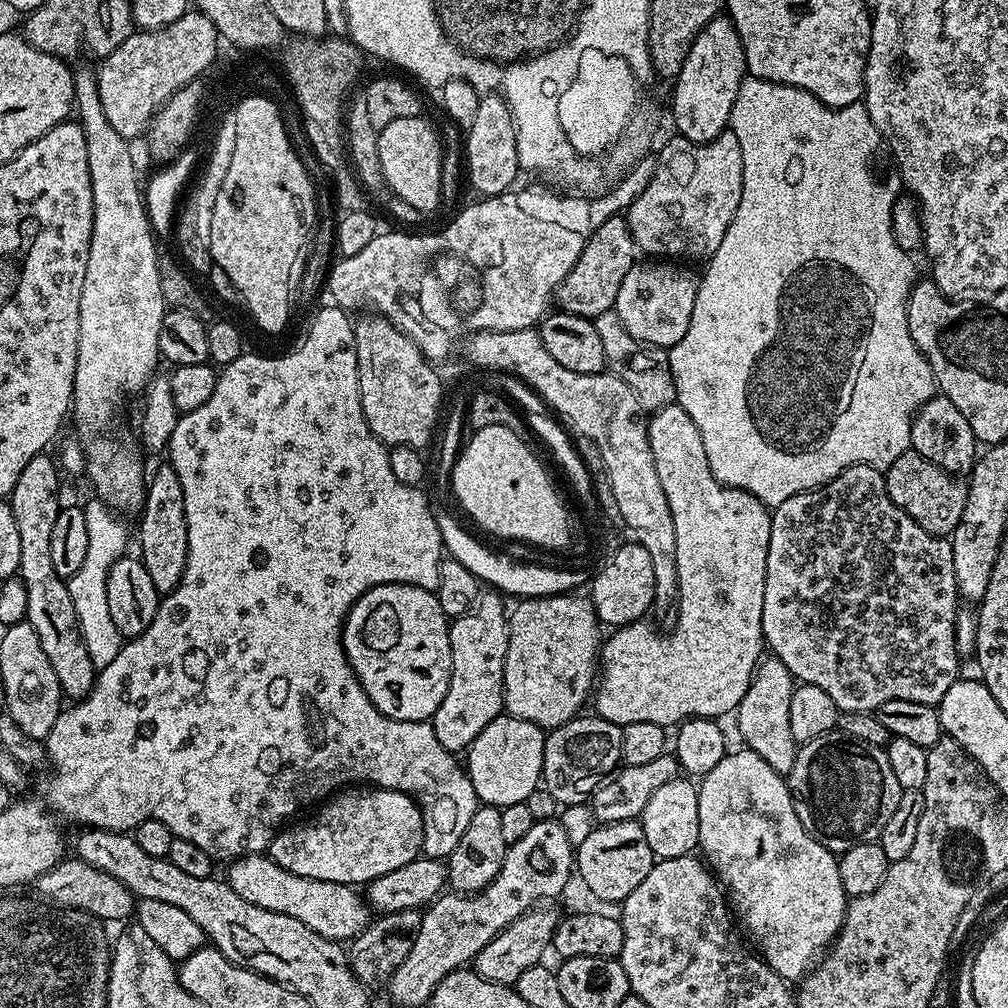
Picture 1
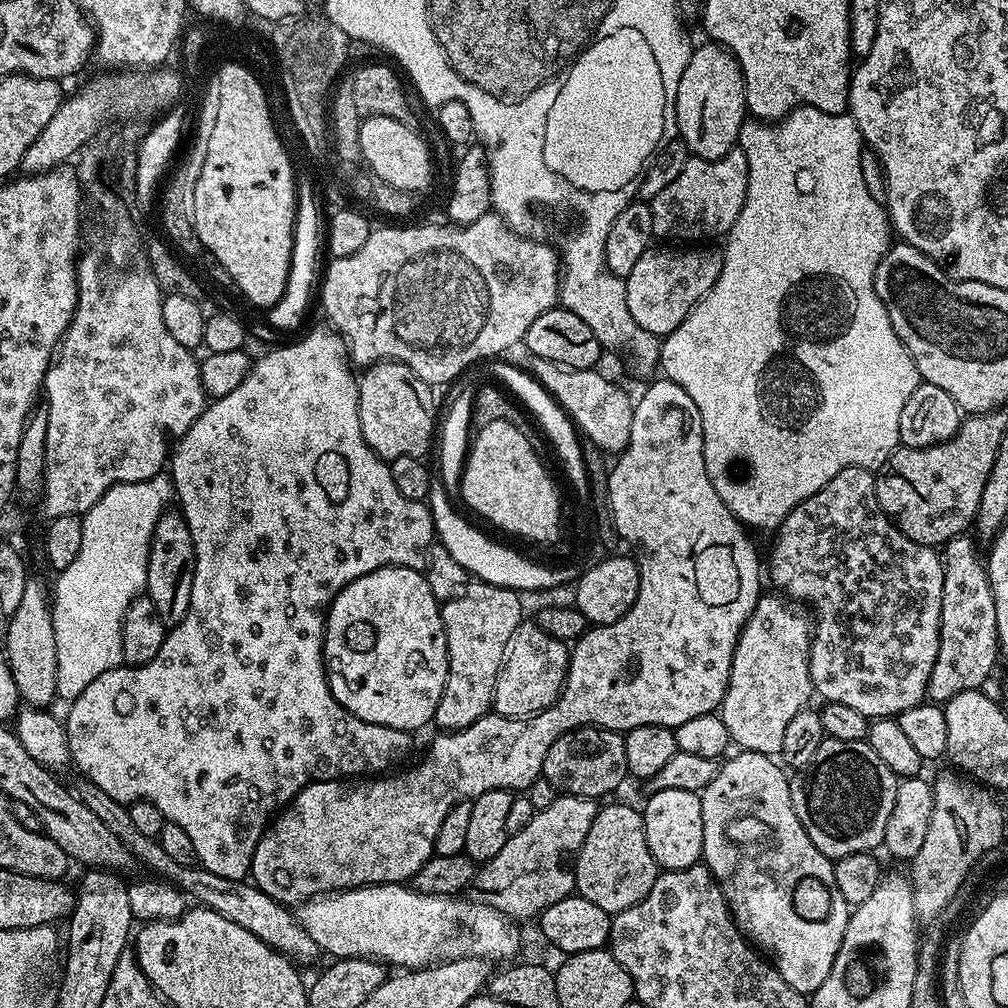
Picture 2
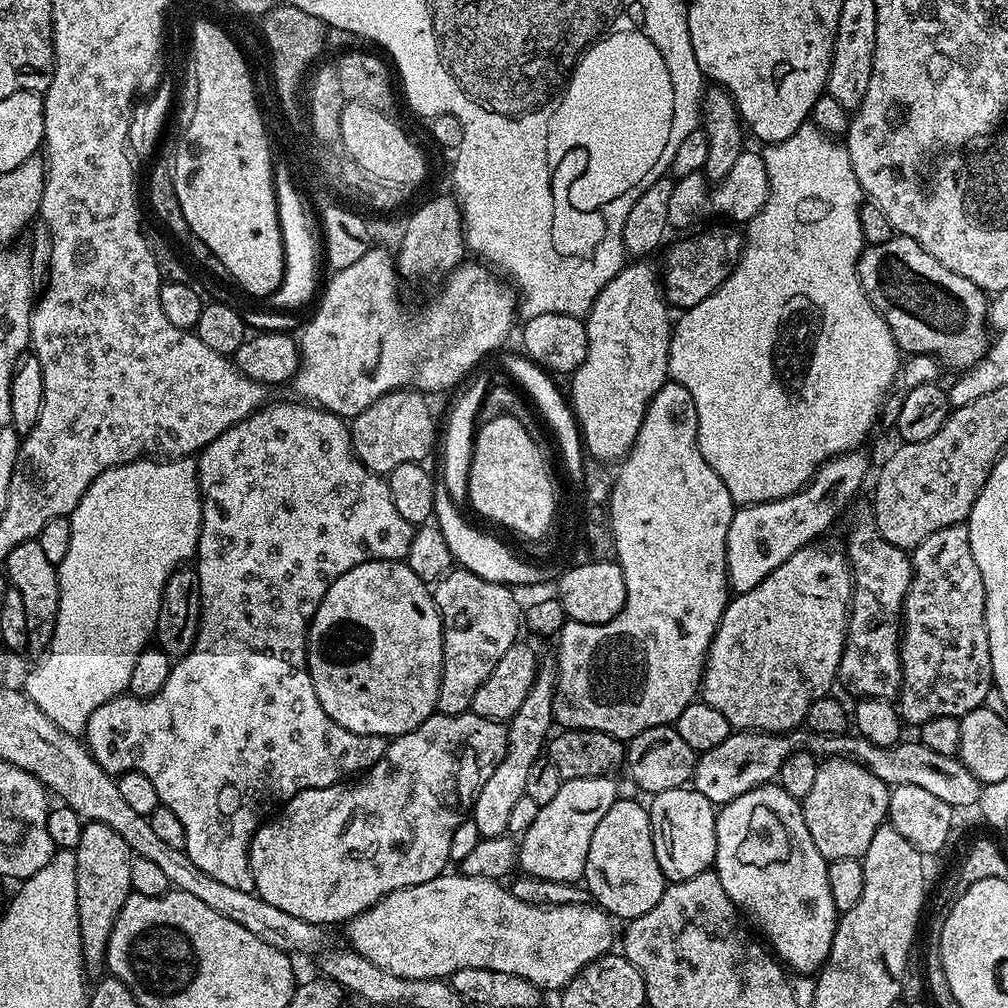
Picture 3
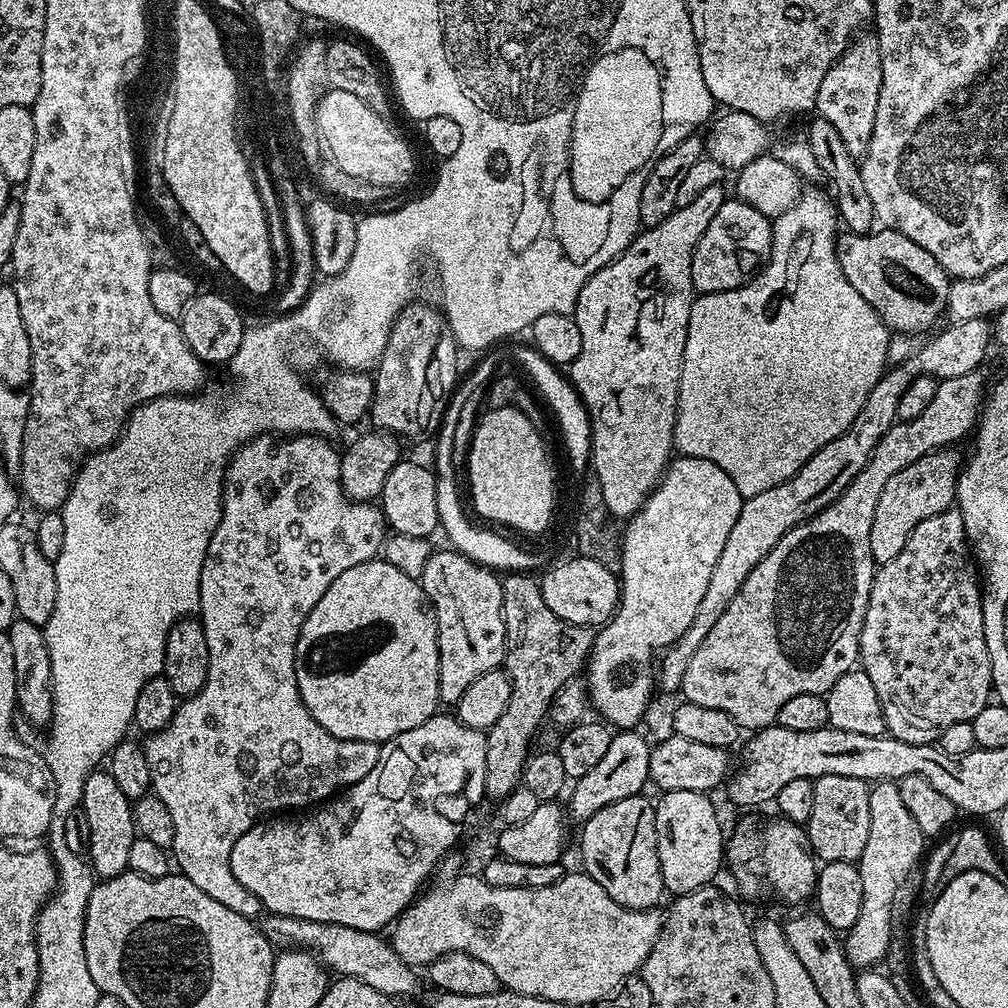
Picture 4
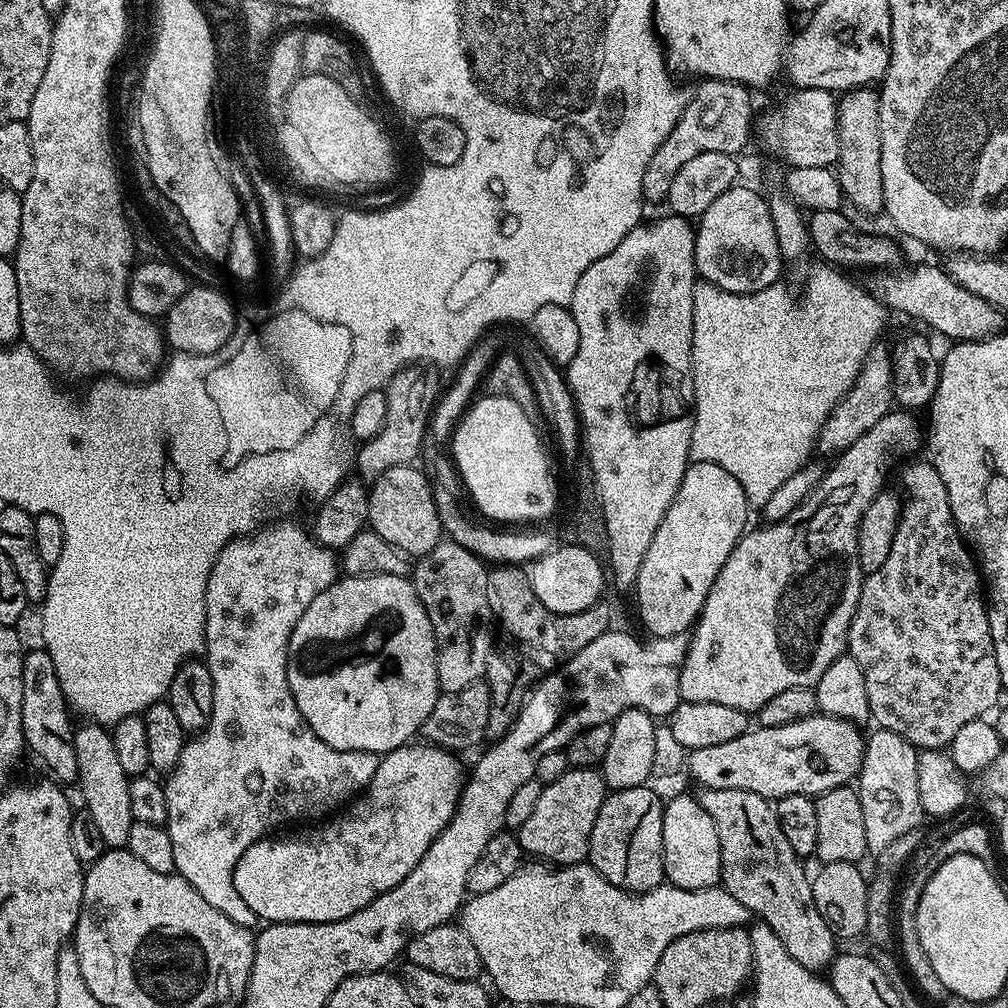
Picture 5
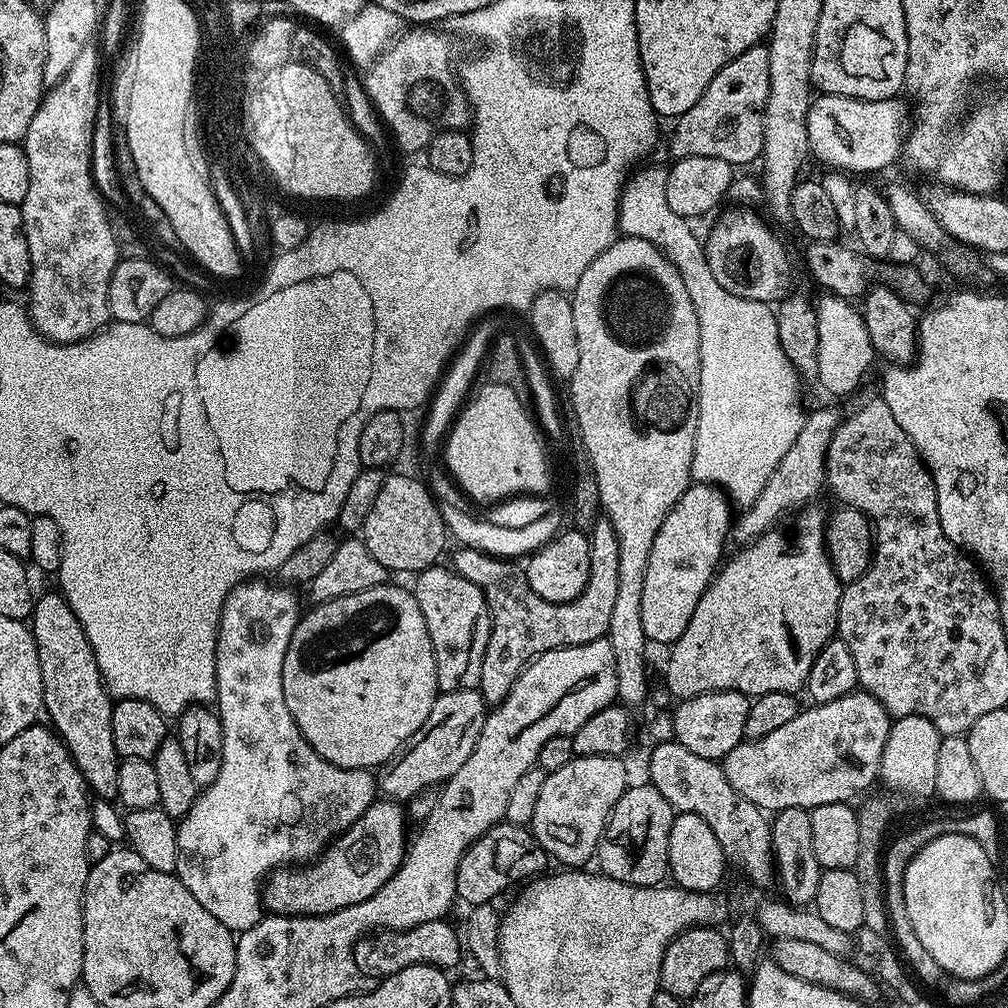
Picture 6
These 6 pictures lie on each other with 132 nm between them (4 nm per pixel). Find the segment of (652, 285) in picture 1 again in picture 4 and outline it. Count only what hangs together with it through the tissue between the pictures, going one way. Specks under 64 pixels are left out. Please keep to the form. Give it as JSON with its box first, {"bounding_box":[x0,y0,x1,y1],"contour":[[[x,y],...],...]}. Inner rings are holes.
{"bounding_box":[690,198,772,293],"contour":[[[728,198],[710,218],[706,234],[698,238],[690,266],[692,286],[697,293],[725,292],[747,284],[765,264],[772,249],[772,220],[739,198]]]}

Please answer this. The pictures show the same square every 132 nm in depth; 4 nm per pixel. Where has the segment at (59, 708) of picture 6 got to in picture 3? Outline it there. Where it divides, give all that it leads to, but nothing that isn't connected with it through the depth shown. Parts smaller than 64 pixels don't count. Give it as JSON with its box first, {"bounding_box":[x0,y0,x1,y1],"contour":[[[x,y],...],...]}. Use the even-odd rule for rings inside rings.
{"bounding_box":[74,822,133,965],"contour":[[[88,822],[81,830],[81,841],[74,849],[78,874],[78,926],[82,934],[82,954],[85,965],[103,965],[108,955],[108,943],[114,924],[128,896],[133,895],[130,882],[132,851],[118,834],[102,822]]]}

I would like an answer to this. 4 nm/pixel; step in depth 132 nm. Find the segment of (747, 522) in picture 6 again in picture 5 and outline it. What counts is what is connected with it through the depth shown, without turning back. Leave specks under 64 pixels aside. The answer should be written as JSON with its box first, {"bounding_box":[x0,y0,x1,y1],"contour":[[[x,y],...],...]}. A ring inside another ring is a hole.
{"bounding_box":[816,342,893,454],"contour":[[[877,342],[870,346],[866,358],[862,362],[862,370],[858,370],[858,378],[854,386],[834,406],[834,410],[826,418],[819,436],[816,438],[816,448],[819,451],[839,454],[849,448],[866,430],[870,430],[886,413],[893,411],[892,399],[892,353],[889,345]]]}

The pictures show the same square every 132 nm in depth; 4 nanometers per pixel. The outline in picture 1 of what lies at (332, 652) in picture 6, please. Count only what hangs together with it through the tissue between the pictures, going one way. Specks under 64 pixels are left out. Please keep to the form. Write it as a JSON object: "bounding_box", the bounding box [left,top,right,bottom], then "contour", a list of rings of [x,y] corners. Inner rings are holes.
{"bounding_box":[344,584,450,722],"contour":[[[379,584],[354,602],[344,620],[344,653],[382,714],[406,722],[431,721],[450,686],[449,623],[439,595],[413,584]]]}

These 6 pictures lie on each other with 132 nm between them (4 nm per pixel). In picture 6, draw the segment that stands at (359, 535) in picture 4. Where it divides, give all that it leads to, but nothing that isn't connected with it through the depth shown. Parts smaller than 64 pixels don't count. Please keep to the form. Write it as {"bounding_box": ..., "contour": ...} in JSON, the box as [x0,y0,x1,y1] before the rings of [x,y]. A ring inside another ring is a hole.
{"bounding_box":[174,578,378,934],"contour":[[[253,578],[244,581],[243,584],[237,584],[234,590],[230,590],[222,606],[220,629],[216,639],[216,699],[214,701],[222,722],[222,770],[218,770],[218,778],[214,778],[214,782],[197,795],[194,806],[190,806],[188,813],[176,824],[178,862],[174,875],[180,879],[182,886],[186,886],[186,890],[190,890],[190,894],[194,894],[194,898],[198,898],[198,902],[202,902],[202,906],[206,906],[206,910],[210,910],[210,914],[214,914],[214,918],[218,918],[218,922],[222,922],[222,926],[226,926],[233,934],[250,930],[262,918],[262,885],[269,874],[275,872],[277,868],[315,860],[337,836],[345,832],[354,822],[358,822],[358,818],[362,818],[364,811],[378,796],[378,780],[369,769],[339,768],[326,762],[326,758],[318,755],[298,730],[290,714],[290,706],[286,706],[282,694],[282,662],[286,658],[290,638],[302,615],[302,607],[300,608],[300,600],[292,593],[295,591],[291,587],[271,588],[266,581],[267,579],[264,578]]]}

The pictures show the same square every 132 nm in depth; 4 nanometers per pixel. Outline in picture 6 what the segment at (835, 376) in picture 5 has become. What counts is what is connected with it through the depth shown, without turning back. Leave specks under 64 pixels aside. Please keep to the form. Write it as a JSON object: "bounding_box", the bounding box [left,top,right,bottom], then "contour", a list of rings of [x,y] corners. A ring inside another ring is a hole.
{"bounding_box":[619,168,806,509],"contour":[[[643,168],[629,175],[620,194],[619,231],[642,238],[666,254],[682,274],[698,314],[700,401],[692,479],[723,490],[733,505],[745,509],[762,494],[770,474],[802,430],[806,415],[800,401],[802,377],[780,344],[773,305],[743,300],[718,286],[704,253],[705,241],[696,237],[688,218],[674,214],[666,200],[669,169]]]}

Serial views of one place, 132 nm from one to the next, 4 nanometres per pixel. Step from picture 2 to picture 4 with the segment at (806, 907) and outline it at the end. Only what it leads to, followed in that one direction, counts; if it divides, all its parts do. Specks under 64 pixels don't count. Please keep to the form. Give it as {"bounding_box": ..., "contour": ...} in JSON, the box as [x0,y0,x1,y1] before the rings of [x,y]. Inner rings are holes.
{"bounding_box":[726,818,818,904],"contour":[[[775,818],[776,820],[768,820],[765,824],[744,824],[736,833],[731,833],[730,839],[726,844],[726,868],[732,871],[732,876],[736,879],[736,884],[740,887],[740,892],[744,896],[777,896],[784,904],[800,904],[803,900],[811,901],[816,890],[816,874],[818,871],[818,861],[812,854],[812,848],[808,844],[808,833],[801,825],[790,822],[783,818]]]}

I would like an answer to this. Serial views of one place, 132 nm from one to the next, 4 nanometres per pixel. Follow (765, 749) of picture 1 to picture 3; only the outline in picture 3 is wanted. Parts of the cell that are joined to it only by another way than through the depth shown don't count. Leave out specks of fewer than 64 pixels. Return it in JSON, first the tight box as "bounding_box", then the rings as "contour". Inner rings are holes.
{"bounding_box":[699,542,852,734],"contour":[[[813,542],[799,548],[774,574],[766,574],[754,590],[733,595],[722,614],[718,630],[704,661],[704,679],[699,695],[732,724],[746,732],[788,734],[801,727],[810,702],[833,691],[848,633],[848,608],[852,604],[852,565],[843,551],[832,544]]]}

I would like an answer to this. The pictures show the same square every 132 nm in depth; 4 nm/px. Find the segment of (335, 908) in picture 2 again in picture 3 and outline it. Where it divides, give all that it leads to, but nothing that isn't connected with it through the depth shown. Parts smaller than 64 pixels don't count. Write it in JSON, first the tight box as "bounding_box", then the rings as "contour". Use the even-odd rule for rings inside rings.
{"bounding_box":[346,874,614,990],"contour":[[[441,874],[430,882],[422,882],[418,886],[406,886],[402,890],[394,890],[383,896],[374,906],[370,906],[370,910],[366,910],[347,921],[346,929],[348,928],[348,940],[352,943],[349,944],[351,951],[362,954],[362,958],[370,958],[370,962],[374,962],[374,966],[382,966],[382,970],[390,970],[390,974],[398,974],[398,978],[442,980],[451,978],[458,970],[466,970],[466,966],[478,966],[482,970],[502,970],[502,974],[518,974],[518,978],[526,978],[526,982],[532,982],[541,990],[548,990],[548,988],[563,990],[586,965],[594,962],[600,956],[609,955],[613,951],[612,924],[614,925],[614,920],[599,906],[593,906],[591,903],[549,904],[547,908],[530,906],[530,902],[522,902],[522,898],[514,898],[514,894],[503,883],[486,878],[470,878],[463,874],[448,875]]]}

